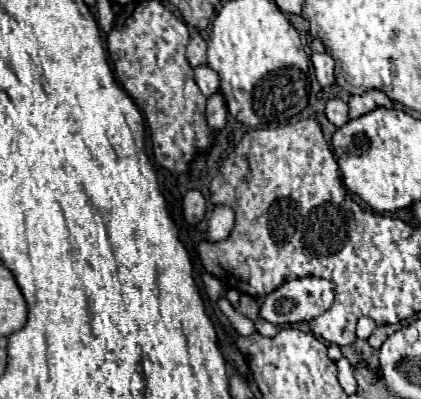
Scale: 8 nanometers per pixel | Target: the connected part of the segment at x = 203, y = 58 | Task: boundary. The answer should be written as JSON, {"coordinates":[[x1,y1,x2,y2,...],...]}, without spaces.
{"coordinates":[[201,34,191,38,191,42,187,46,187,60,193,68,201,66,201,64,207,64,207,42,203,40]]}

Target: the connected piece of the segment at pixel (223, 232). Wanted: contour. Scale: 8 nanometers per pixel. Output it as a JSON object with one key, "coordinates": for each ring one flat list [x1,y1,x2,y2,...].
{"coordinates":[[227,206,213,208,209,216,209,240,223,240,233,228,233,210]]}

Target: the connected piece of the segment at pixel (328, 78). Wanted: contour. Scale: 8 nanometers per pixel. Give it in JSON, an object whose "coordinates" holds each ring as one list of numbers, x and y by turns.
{"coordinates":[[313,52,311,54,311,62,313,62,315,76,317,76,317,80,319,80,321,86,329,86,329,84,335,82,335,76,333,76,335,62,333,62,333,58,329,54,325,54,325,52,321,52,321,54]]}

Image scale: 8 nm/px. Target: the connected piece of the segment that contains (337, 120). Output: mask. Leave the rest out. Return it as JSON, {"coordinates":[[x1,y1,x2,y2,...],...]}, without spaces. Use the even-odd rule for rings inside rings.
{"coordinates":[[333,98,333,100,329,100,329,102,325,104,325,116,327,116,327,120,333,122,337,128,343,126,343,124,349,120,347,112,349,112,349,106,347,106,343,100,339,100,339,98]]}

